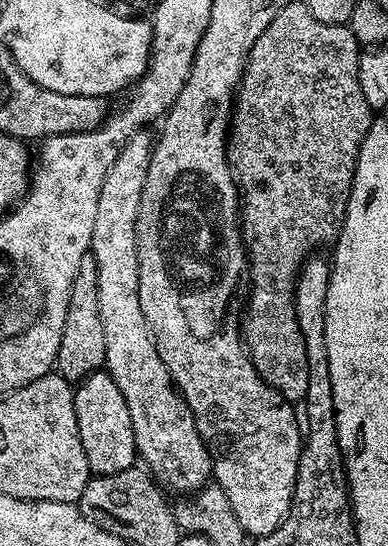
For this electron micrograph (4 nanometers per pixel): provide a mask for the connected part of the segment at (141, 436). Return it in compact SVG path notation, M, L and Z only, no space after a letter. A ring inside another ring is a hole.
M142 131L131 135L127 143L119 151L119 159L111 163L107 175L103 179L103 187L99 195L99 208L95 210L95 231L91 256L95 259L95 267L99 275L99 315L103 319L103 340L107 343L107 355L104 368L111 375L115 387L123 391L123 399L127 399L127 411L131 411L131 427L135 435L137 456L144 468L166 490L174 489L177 495L188 495L201 488L210 480L213 472L213 460L209 457L209 449L203 443L199 431L195 427L195 419L181 398L181 392L173 384L171 375L159 359L159 351L153 342L151 331L143 319L143 307L139 307L139 259L137 258L137 216L139 215L139 199L141 188L147 179L149 157L153 154L154 138Z

